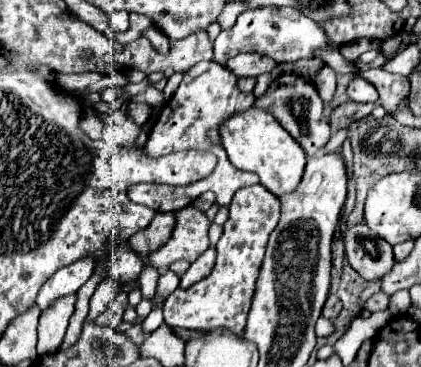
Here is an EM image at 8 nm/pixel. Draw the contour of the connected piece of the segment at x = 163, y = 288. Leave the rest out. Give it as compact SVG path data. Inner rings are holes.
M168 270L164 276L160 276L160 284L158 284L158 290L160 290L160 292L156 292L156 298L154 298L154 300L164 300L174 288L178 288L178 276ZM170 276L174 276L176 280L174 280L174 278L170 280Z

